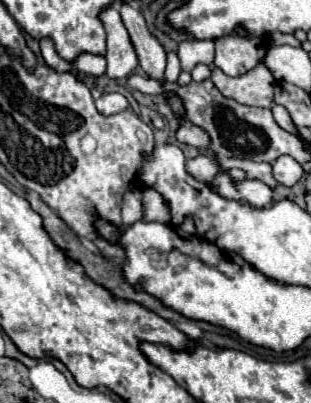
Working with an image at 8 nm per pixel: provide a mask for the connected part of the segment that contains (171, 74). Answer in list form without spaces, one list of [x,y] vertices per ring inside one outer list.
[[[169,52],[167,54],[167,68],[165,68],[165,80],[169,82],[175,82],[179,78],[179,72],[181,72],[181,64],[179,64],[179,58],[175,52]]]

